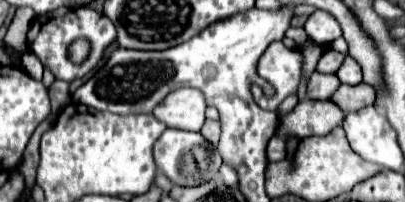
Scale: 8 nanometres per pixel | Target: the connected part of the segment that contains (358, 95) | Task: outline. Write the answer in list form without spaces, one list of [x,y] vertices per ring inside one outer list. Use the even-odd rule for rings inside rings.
[[[341,84],[339,90],[331,96],[331,100],[345,112],[363,110],[365,106],[371,106],[375,102],[375,88],[369,84],[357,84],[357,86]]]

